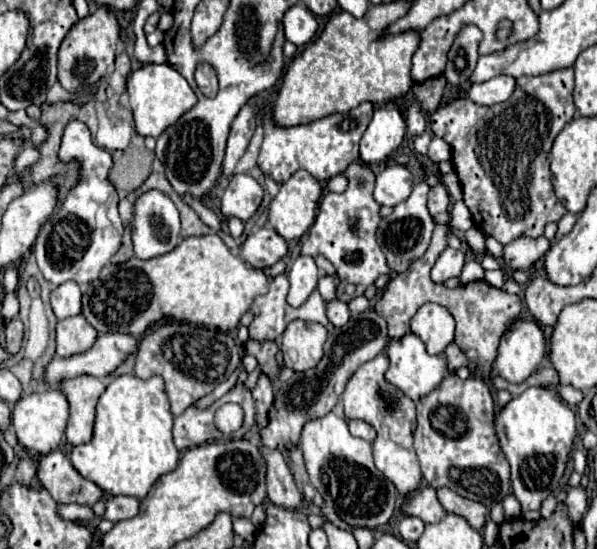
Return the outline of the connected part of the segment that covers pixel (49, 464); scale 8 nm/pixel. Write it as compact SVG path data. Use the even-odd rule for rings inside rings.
M54 450L40 460L38 480L58 504L76 502L94 506L104 496L104 492L94 482L82 478L76 472L70 458L60 450Z

